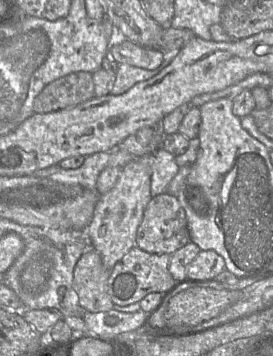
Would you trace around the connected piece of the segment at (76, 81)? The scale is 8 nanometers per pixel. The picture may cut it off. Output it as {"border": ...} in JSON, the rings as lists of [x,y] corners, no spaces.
{"border":[[[79,71],[46,85],[36,96],[33,114],[71,108],[94,98],[92,73]]]}

